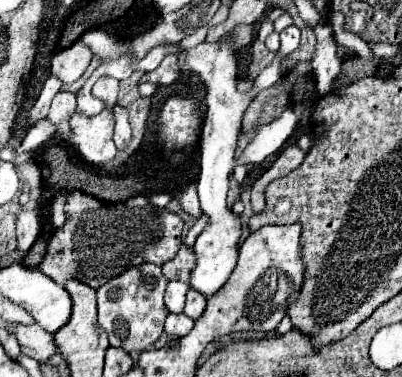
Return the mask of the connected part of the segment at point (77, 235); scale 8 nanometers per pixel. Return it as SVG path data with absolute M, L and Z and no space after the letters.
M72 192L66 198L68 220L50 238L46 258L40 264L40 270L58 284L64 284L68 276L74 276L92 288L100 288L110 278L142 262L162 266L166 260L176 256L182 244L180 234L184 222L178 214L172 214L164 208L150 204L150 222L142 230L142 226L136 226L136 220L130 220L130 202L100 202L84 192Z

